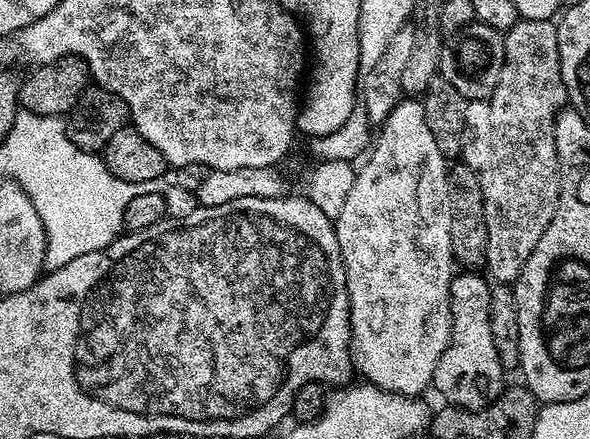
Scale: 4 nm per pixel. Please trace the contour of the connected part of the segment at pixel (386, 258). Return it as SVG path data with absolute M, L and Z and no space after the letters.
M403 98L381 125L379 137L375 140L375 149L371 157L356 171L353 188L339 217L333 220L337 234L337 246L341 246L341 258L345 266L347 279L347 293L351 307L351 358L354 367L363 375L362 379L368 384L374 384L382 392L396 392L397 395L419 396L426 388L432 387L437 370L437 362L441 354L445 354L445 346L451 337L451 278L453 275L453 257L451 255L451 239L449 238L449 222L451 221L451 207L449 194L451 182L449 179L448 157L437 150L437 141L429 131L429 122L423 117L423 106L418 99Z

